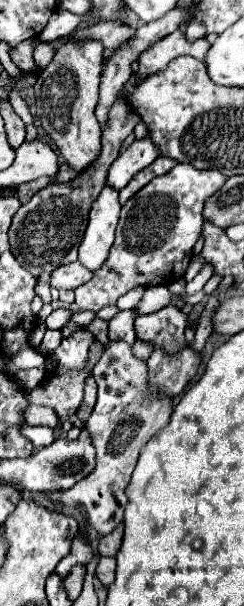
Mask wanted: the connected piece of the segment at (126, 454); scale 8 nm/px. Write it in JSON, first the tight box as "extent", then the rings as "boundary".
{"extent":[52,341,172,535],"boundary":[[[114,341],[110,347],[104,349],[100,361],[96,363],[92,371],[96,383],[98,383],[98,403],[86,423],[94,447],[96,447],[96,469],[66,491],[52,491],[52,501],[62,501],[70,507],[82,505],[88,513],[90,525],[100,533],[108,535],[116,529],[118,523],[122,523],[124,507],[128,503],[126,487],[130,483],[132,471],[138,461],[138,453],[142,445],[164,425],[168,425],[168,419],[172,415],[172,401],[162,397],[158,401],[146,401],[146,363],[136,359],[130,351],[130,345],[124,341]]]}

